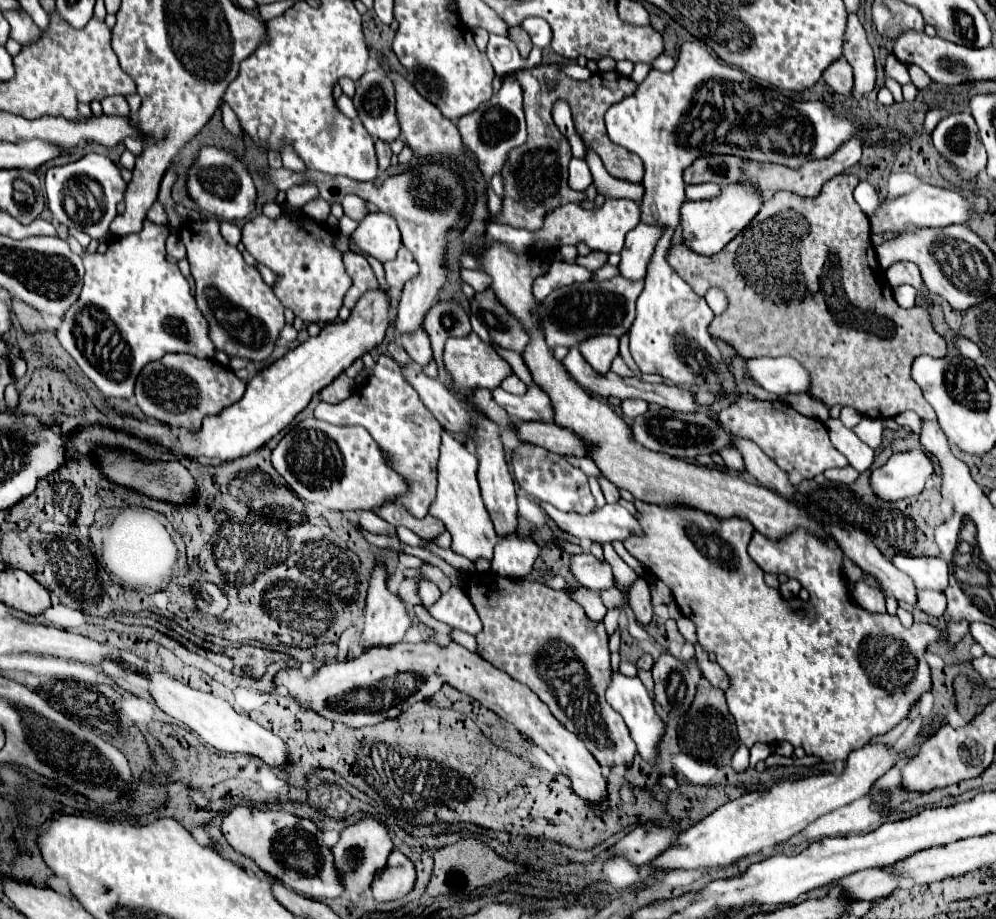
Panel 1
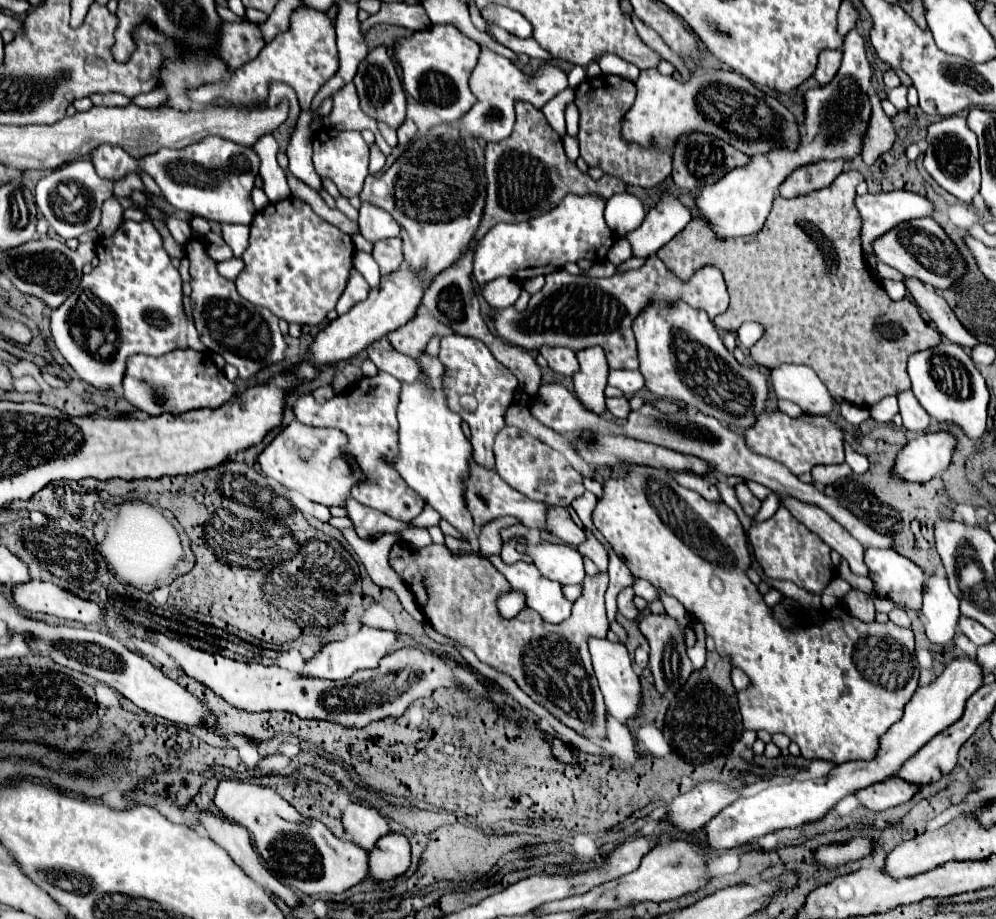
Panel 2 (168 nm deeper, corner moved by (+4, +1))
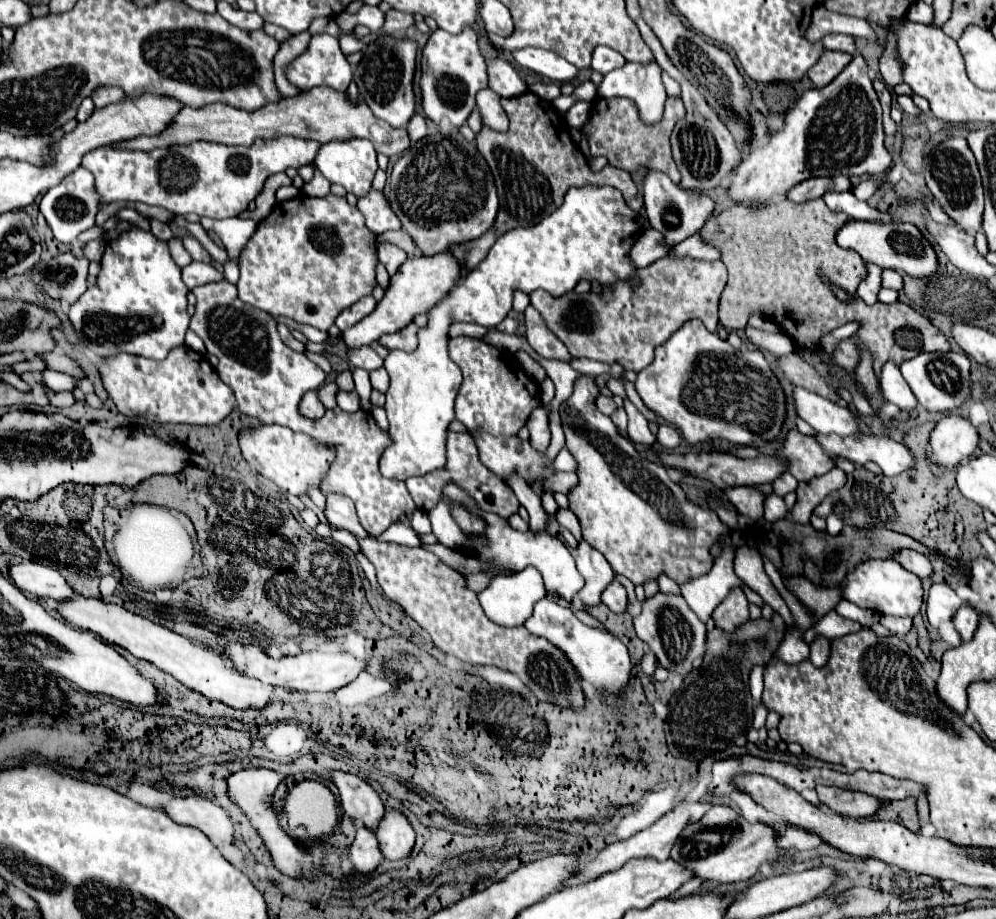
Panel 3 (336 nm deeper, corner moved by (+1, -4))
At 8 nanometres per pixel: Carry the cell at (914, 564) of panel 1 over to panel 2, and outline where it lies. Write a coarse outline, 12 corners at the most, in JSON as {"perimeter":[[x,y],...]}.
{"perimeter":[[894,550],[864,552],[878,598],[920,610],[924,572]]}

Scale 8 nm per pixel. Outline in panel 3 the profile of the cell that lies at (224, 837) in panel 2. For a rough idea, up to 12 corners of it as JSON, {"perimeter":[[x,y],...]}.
{"perimeter":[[175,795],[165,813],[211,841],[235,843],[229,815],[209,799]]}

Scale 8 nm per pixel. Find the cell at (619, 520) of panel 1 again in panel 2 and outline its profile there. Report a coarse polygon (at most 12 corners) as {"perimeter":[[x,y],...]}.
{"perimeter":[[470,460],[464,502],[476,528],[516,516],[544,526],[546,506]]}

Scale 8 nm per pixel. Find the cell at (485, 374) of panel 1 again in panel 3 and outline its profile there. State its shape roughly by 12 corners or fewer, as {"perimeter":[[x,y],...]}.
{"perimeter":[[451,339],[463,371],[455,417],[471,433],[517,434],[539,385],[515,355]]}

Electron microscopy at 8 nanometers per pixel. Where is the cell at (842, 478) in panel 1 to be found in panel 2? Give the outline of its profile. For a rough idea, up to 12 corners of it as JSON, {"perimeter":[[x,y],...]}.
{"perimeter":[[846,462],[818,464],[812,468],[812,482],[834,484],[852,474]]}

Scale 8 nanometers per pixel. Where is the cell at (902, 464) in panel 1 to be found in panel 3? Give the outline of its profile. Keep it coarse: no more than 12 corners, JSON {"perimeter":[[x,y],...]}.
{"perimeter":[[945,415],[929,437],[927,459],[955,467],[977,447],[977,427]]}

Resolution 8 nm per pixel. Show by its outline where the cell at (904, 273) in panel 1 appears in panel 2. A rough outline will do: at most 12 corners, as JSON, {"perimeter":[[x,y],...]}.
{"perimeter":[[916,278],[906,282],[914,302],[950,342],[980,344],[954,316],[932,286]]}

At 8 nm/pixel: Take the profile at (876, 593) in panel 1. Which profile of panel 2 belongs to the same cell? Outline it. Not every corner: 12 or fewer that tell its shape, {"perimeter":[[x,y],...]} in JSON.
{"perimeter":[[850,590],[844,600],[848,612],[874,622],[872,598]]}

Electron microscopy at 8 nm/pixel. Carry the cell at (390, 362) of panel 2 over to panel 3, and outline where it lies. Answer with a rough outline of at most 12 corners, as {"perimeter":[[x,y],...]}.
{"perimeter":[[373,347],[349,349],[355,367],[375,371],[383,359]]}

